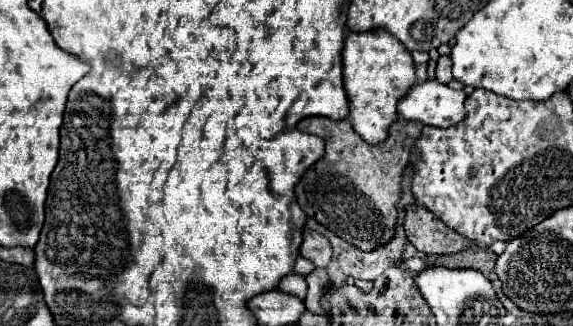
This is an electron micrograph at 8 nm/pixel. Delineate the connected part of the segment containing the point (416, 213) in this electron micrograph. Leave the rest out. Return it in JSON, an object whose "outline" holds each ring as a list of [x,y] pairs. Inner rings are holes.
{"outline":[[[408,205],[404,211],[406,237],[418,251],[426,255],[446,255],[472,245],[472,241],[456,235],[456,231],[446,227],[444,221],[432,215],[428,209],[420,205]]]}

